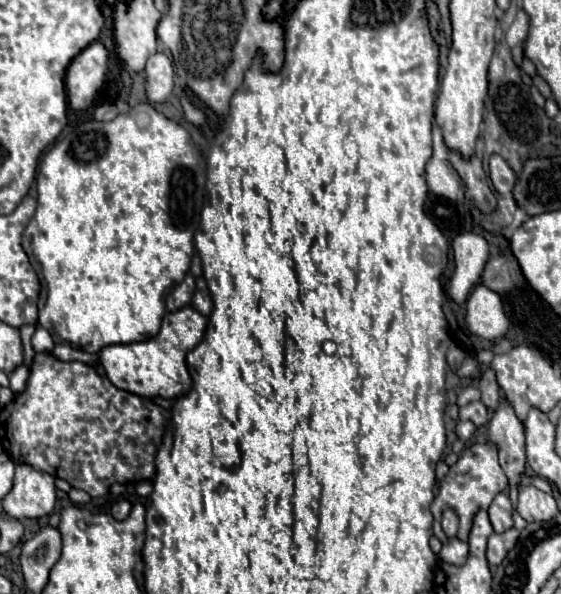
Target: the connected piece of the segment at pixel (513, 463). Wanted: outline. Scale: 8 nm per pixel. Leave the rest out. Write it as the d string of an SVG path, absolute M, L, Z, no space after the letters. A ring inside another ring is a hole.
M508 402L500 404L498 410L492 414L492 420L488 424L488 436L490 436L490 442L498 448L500 466L510 482L510 502L514 506L514 514L512 514L514 528L522 530L526 526L526 520L516 512L516 498L518 498L518 486L526 470L526 448L524 448L526 442L524 442L524 426L516 418Z

